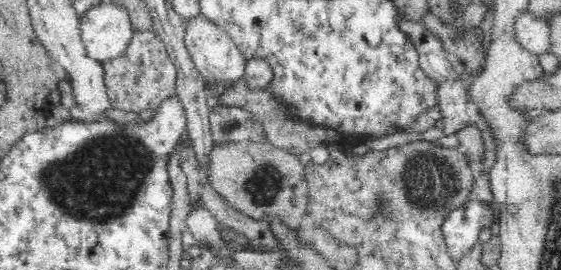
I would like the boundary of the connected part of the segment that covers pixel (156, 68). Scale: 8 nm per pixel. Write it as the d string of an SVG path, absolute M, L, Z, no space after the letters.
M135 33L125 56L103 61L101 65L108 101L118 110L143 115L146 110L155 111L164 98L176 94L176 68L157 34Z

